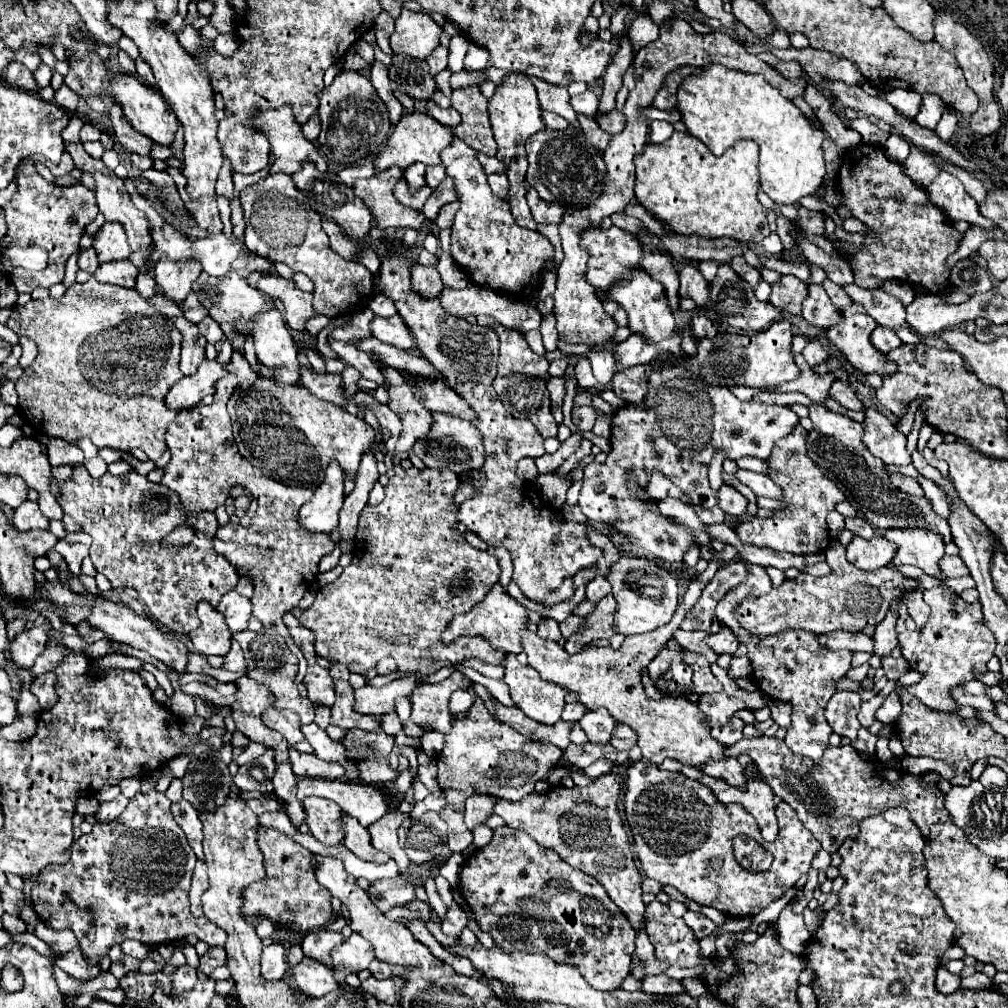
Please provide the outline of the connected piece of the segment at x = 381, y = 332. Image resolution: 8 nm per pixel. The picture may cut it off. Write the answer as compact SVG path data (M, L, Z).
M393 315L389 319L375 317L371 323L373 337L377 337L383 343L391 343L401 349L411 349L415 345L415 339L411 337L411 331L407 329L405 321L399 315Z

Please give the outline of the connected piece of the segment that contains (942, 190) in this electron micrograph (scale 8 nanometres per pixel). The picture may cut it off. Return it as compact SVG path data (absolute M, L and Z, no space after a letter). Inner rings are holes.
M941 163L939 165L939 175L935 177L935 181L925 189L927 195L931 195L929 199L947 215L951 217L951 221L967 221L973 223L981 229L995 229L995 223L987 221L981 213L979 213L979 205L975 203L975 199L963 189L963 183L953 177L951 173L947 173L943 169Z

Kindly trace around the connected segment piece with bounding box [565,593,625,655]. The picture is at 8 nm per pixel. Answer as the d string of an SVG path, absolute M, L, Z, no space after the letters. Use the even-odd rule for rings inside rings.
M609 593L607 597L603 597L597 603L597 609L591 615L587 615L587 627L583 631L579 631L579 635L575 639L569 639L565 643L565 651L571 655L579 653L581 645L591 643L593 639L609 639L611 647L619 649L623 645L625 637L615 633L613 623L615 623L615 599Z

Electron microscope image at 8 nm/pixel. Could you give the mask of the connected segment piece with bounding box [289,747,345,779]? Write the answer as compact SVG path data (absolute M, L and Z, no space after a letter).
M289 749L289 759L293 765L293 773L297 777L317 777L317 779L339 779L343 777L343 767L339 763L321 761L317 755L299 753L297 749Z

